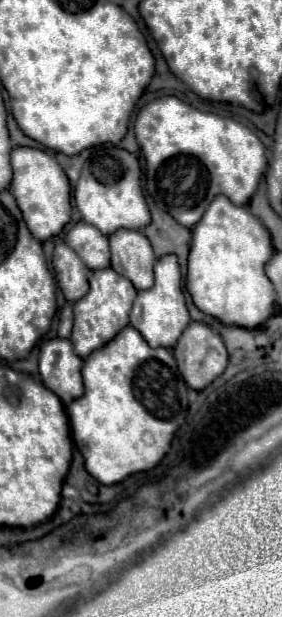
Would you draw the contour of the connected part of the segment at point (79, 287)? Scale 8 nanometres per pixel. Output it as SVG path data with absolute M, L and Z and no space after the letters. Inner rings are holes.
M65 242L55 244L53 270L57 276L59 288L69 302L75 302L87 294L87 288L89 288L87 268L79 260L79 256L75 256L75 252L71 252L71 248L67 248Z

